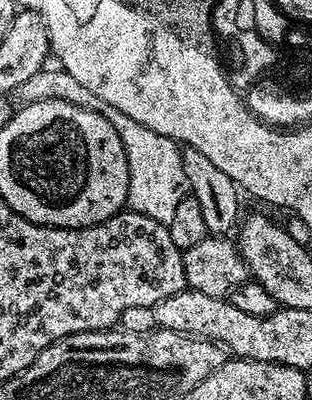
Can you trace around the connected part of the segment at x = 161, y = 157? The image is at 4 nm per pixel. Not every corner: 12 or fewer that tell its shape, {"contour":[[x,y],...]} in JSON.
{"contour":[[55,65],[19,87],[23,105],[69,101],[117,129],[126,206],[173,221],[189,191],[180,144],[125,117]]}

